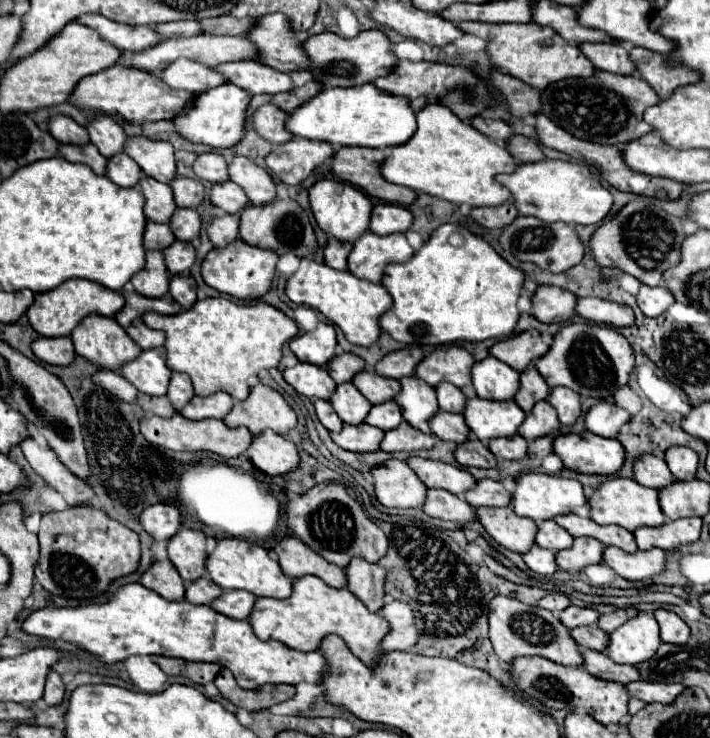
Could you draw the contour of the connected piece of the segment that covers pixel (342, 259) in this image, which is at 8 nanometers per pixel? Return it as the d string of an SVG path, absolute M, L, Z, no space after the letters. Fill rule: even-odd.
M329 237L325 245L325 265L345 271L349 253L351 253L351 245L347 241L335 241L335 237Z

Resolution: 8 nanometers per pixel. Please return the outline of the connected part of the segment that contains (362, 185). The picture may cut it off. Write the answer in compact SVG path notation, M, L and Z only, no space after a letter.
M341 147L333 157L333 173L351 185L357 185L365 193L397 205L411 205L417 193L409 187L389 183L381 175L381 165L385 161L383 149L369 147Z

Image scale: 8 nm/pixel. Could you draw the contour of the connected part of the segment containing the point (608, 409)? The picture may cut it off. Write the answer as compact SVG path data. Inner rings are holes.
M597 403L589 411L585 411L583 419L587 431L601 437L615 437L621 425L625 425L631 419L631 415L613 403Z

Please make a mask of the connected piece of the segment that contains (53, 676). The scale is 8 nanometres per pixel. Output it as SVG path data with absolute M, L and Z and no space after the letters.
M51 671L49 677L47 677L43 701L45 701L49 707L53 707L53 705L61 705L63 697L65 697L65 683L63 683L63 679L61 679L55 671Z

